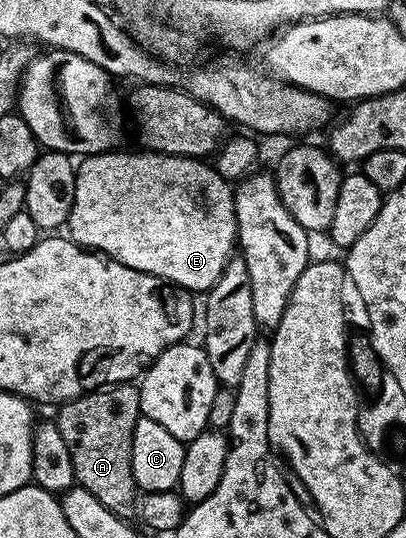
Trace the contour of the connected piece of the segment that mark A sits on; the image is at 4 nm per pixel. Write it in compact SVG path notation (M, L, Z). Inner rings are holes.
M134 383L111 385L105 389L95 389L74 401L67 401L57 410L56 424L68 445L68 453L72 459L72 471L75 482L83 485L108 511L117 517L133 518L136 513L136 502L140 497L140 490L136 479L132 475L132 431L136 427L142 404L138 398L139 386Z

